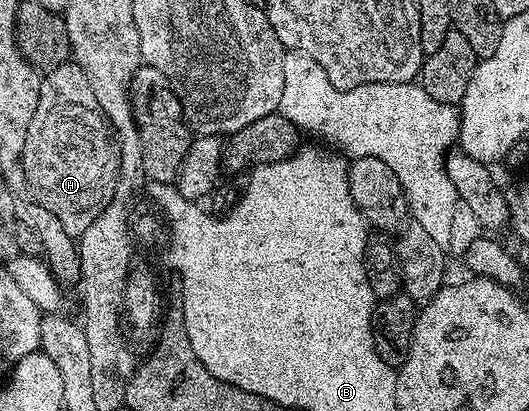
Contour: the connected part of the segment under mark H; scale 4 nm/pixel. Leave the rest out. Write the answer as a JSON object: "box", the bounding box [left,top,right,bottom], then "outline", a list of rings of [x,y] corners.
{"box":[24,61,120,237],"outline":[[[67,61],[42,75],[40,101],[36,101],[36,113],[32,113],[32,125],[28,125],[28,137],[24,141],[24,173],[26,186],[33,198],[51,210],[53,222],[70,236],[77,237],[104,213],[112,201],[120,169],[119,138],[110,124],[110,118],[100,109],[96,93],[88,85],[77,63]]]}

